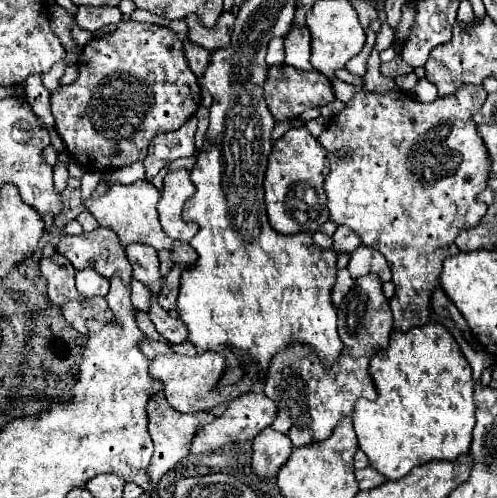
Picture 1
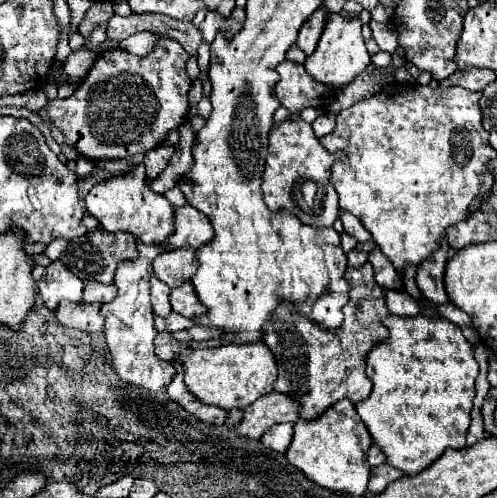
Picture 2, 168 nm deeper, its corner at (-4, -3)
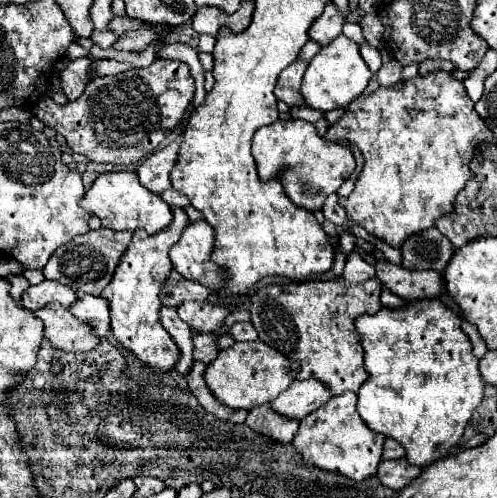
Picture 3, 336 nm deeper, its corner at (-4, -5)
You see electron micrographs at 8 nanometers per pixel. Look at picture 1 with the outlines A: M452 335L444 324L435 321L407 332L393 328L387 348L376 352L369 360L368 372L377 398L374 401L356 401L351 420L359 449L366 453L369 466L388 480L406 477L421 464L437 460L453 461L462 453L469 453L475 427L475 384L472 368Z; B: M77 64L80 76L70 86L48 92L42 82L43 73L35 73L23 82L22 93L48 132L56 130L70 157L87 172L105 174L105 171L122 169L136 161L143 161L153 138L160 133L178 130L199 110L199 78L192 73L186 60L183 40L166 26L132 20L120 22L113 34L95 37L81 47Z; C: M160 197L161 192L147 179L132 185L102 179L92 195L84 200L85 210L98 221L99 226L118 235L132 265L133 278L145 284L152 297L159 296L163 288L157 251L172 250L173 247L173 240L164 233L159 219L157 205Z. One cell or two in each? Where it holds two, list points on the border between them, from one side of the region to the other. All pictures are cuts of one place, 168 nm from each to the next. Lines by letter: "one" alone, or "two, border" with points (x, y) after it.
A: one
B: two, border (51, 92), (49, 95), (49, 108), (55, 128)
C: two, border (125, 245), (134, 242), (146, 243), (156, 251)

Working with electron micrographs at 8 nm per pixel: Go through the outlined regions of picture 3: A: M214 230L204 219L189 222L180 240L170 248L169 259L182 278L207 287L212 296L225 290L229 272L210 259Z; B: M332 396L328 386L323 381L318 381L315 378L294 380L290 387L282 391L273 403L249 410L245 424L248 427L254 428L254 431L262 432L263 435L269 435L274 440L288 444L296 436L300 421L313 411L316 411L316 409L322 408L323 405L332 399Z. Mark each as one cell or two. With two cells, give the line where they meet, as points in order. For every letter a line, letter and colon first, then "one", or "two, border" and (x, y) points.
A: one
B: two, border (270, 404), (282, 415), (299, 421)

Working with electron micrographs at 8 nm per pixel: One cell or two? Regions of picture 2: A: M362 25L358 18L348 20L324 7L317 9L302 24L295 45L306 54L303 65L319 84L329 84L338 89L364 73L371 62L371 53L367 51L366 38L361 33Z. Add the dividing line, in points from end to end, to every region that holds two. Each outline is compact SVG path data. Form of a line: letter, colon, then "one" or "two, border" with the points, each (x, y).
A: two, border (329, 12), (315, 48), (307, 56)

